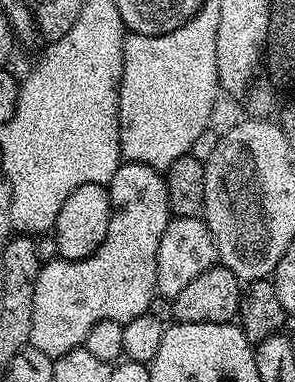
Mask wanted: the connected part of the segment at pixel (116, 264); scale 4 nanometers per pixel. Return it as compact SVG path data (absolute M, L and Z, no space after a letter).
M124 161L109 183L111 191L111 219L105 240L88 258L69 260L57 257L39 267L33 292L33 328L30 345L41 348L45 356L60 358L65 352L78 350L89 336L89 330L101 320L128 322L148 313L151 301L157 297L157 248L161 236L173 217L169 208L166 177L160 171L140 162Z

